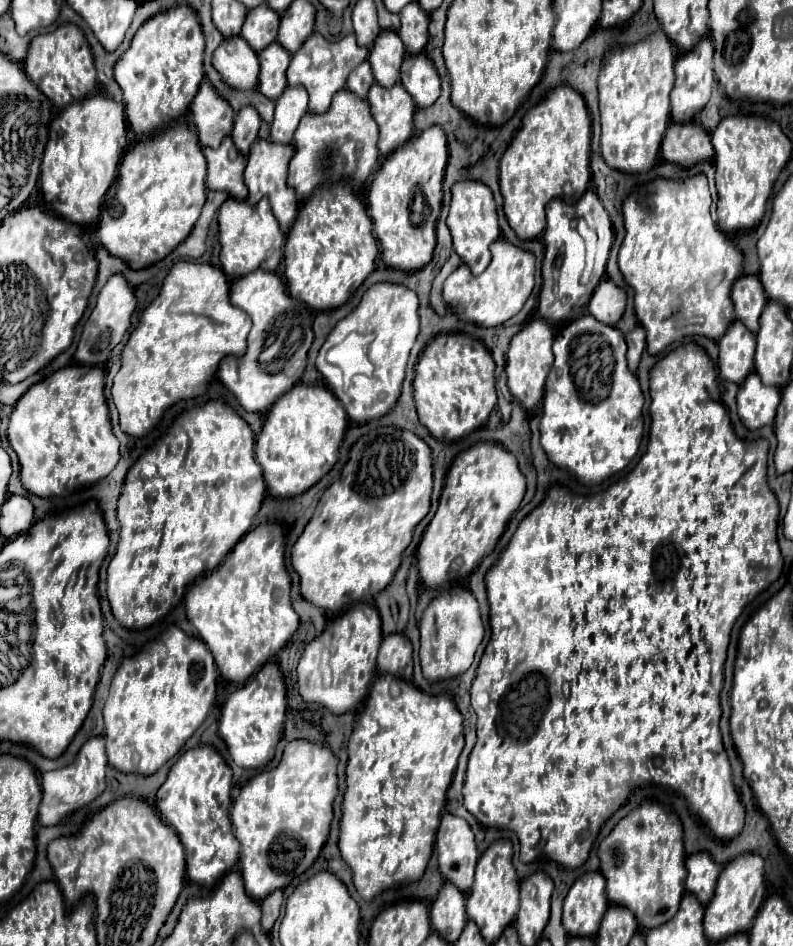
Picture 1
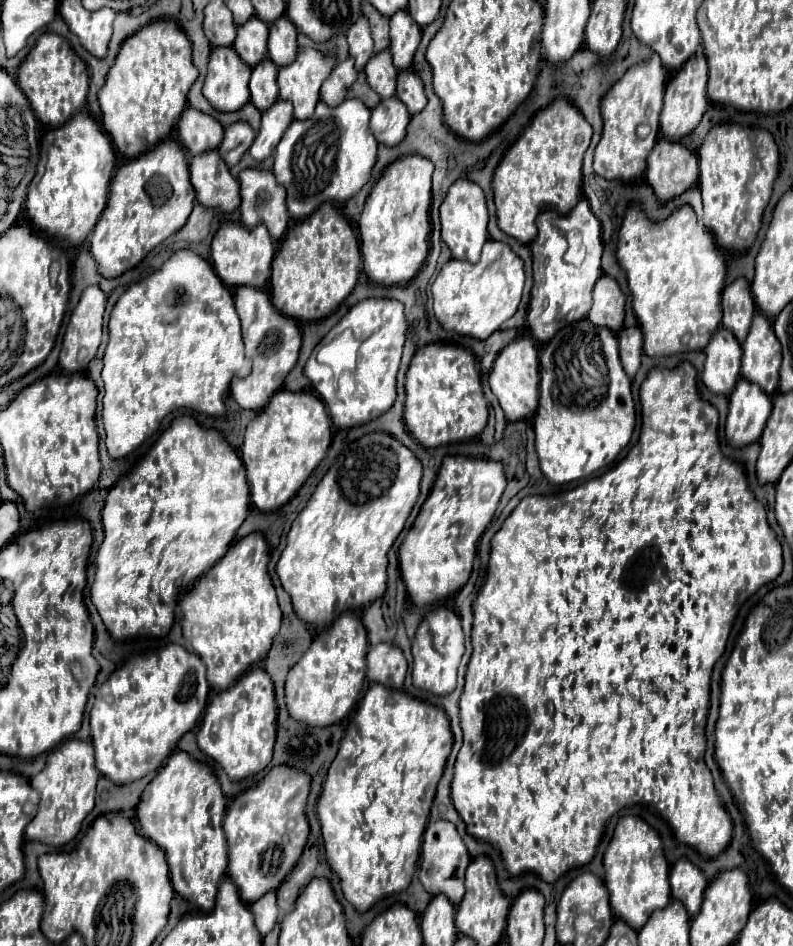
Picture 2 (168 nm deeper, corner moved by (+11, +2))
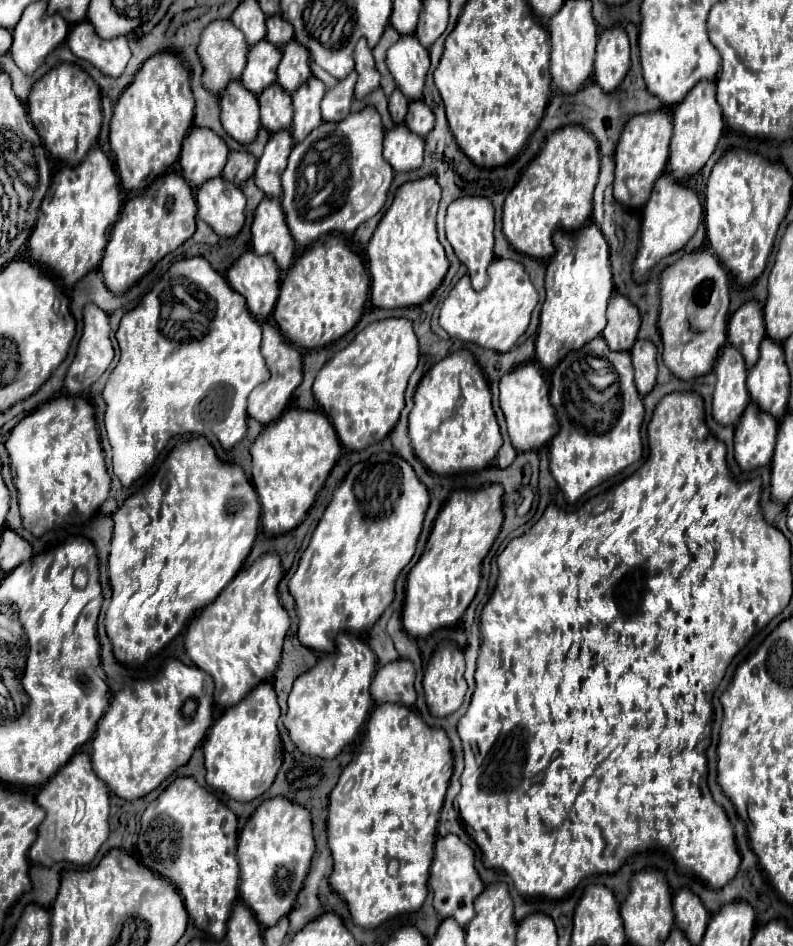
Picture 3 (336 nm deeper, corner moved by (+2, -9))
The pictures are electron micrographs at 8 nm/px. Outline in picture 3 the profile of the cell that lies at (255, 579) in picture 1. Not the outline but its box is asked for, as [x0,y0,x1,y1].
[186,552,290,706]

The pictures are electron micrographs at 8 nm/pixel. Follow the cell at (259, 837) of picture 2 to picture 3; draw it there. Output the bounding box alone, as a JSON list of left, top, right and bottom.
[236,796,314,926]

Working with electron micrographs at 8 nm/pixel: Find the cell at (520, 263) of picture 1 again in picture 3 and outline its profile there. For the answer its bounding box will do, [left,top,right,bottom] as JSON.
[440,258,538,352]

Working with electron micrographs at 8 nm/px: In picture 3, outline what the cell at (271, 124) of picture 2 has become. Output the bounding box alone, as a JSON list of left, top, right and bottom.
[256,130,294,196]

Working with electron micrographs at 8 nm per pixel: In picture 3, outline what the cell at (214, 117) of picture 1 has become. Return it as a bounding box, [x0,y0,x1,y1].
[180,128,228,188]

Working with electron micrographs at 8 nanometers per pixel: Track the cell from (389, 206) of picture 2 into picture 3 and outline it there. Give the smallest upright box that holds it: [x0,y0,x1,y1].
[368,176,448,308]

